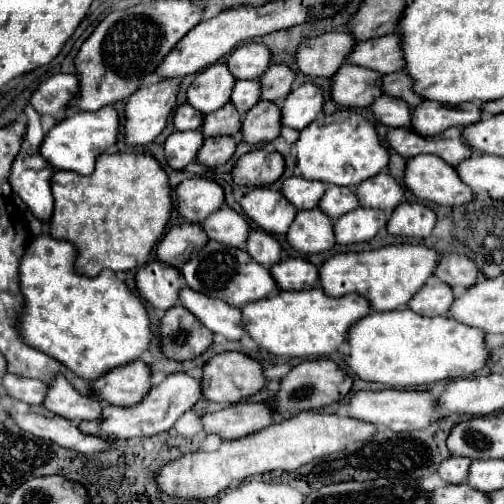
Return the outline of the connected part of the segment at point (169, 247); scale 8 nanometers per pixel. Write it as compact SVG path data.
M180 224L180 226L172 226L166 236L162 238L162 242L156 248L156 256L160 262L168 264L168 266L176 266L180 268L184 262L188 262L188 258L192 258L196 254L196 250L200 250L204 244L208 242L208 238L204 238L204 232L200 230L198 224Z

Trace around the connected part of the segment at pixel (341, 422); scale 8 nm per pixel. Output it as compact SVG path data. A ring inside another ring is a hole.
M302 412L294 418L282 420L278 424L266 426L246 438L222 442L214 452L184 454L166 466L162 466L154 480L160 492L166 496L176 496L184 500L208 500L224 492L228 486L242 482L248 476L272 472L272 470L298 470L300 466L312 462L314 458L340 452L350 442L362 442L376 432L376 426L366 422L356 422L352 418L340 418L334 414Z

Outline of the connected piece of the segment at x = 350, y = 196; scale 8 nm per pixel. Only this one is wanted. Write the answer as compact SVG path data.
M328 186L324 196L318 202L318 208L324 210L324 214L328 218L336 220L342 214L358 208L358 202L356 202L356 196L354 196L352 188L346 188L346 186Z

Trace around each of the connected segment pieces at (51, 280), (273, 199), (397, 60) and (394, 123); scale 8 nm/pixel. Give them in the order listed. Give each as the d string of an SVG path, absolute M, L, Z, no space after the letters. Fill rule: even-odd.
M46 234L36 236L28 242L26 252L20 260L20 292L24 298L24 306L18 314L16 328L24 344L52 356L76 376L92 382L104 376L108 370L136 360L148 348L152 338L150 318L136 292L128 290L126 284L118 280L112 270L102 270L98 276L90 278L74 270L74 258L76 248L70 242L54 240Z
M256 188L248 192L240 200L240 206L254 224L274 236L286 234L292 218L296 216L296 208L288 206L288 202L284 202L284 196L270 188Z
M388 34L358 42L348 54L348 62L376 70L378 74L398 72L404 68L404 58L400 58L400 38L396 38L396 34Z
M382 94L380 98L374 100L370 106L370 112L378 124L384 124L388 128L398 128L398 126L408 126L410 118L410 108L404 100L392 98Z

